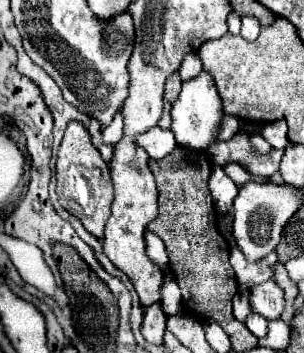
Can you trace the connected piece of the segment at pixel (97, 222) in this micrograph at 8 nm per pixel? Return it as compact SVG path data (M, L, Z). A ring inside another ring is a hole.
M70 121L64 133L64 139L58 149L56 159L56 179L58 179L58 199L60 205L76 215L88 233L102 239L104 225L110 217L110 205L112 205L112 181L110 181L110 169L108 163L102 159L100 151L92 145L92 137L86 131L86 127L78 121Z

